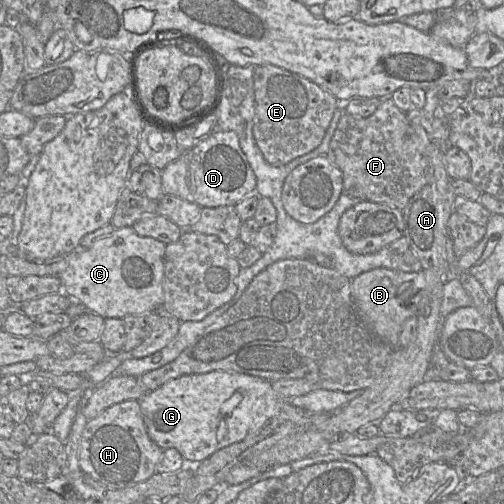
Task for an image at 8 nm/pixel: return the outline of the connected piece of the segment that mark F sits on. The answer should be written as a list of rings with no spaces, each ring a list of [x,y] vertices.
[[[390,96],[388,98],[383,99],[378,108],[376,109],[376,111],[372,115],[366,118],[354,117],[352,115],[344,113],[338,122],[334,135],[332,136],[326,156],[332,164],[334,164],[341,170],[343,191],[347,193],[348,196],[355,199],[356,201],[368,200],[402,210],[406,206],[408,201],[417,192],[419,192],[421,188],[429,181],[429,170],[430,170],[429,146],[430,146],[430,137],[427,131],[425,130],[423,113],[422,113],[422,123],[411,122],[408,119],[406,113],[400,110],[394,104]]]

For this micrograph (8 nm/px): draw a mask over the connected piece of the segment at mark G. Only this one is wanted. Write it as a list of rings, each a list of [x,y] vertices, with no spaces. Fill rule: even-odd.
[[[214,370],[202,374],[189,374],[183,375],[178,378],[169,380],[161,387],[148,391],[140,400],[140,408],[143,415],[144,423],[147,428],[147,432],[151,440],[156,443],[163,450],[167,448],[176,448],[186,461],[203,461],[210,457],[216,451],[227,447],[233,443],[239,442],[246,438],[249,434],[257,431],[263,427],[269,420],[278,416],[285,401],[290,401],[291,399],[285,399],[274,391],[271,383],[261,377],[253,376],[249,374],[239,373],[236,371],[223,371]]]

